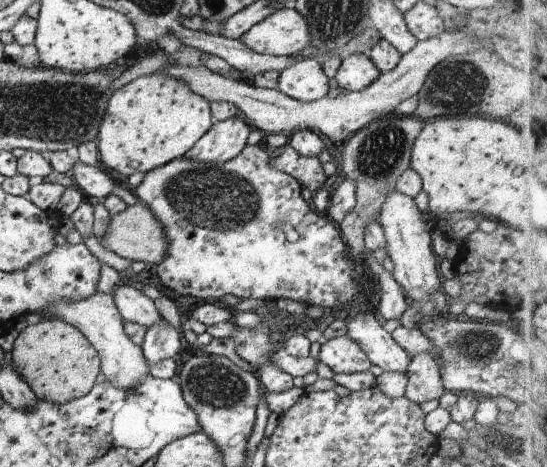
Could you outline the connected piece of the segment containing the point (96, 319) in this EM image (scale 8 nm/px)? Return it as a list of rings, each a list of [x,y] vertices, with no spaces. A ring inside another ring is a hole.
[[[97,291],[92,297],[75,302],[60,300],[53,307],[41,312],[65,321],[83,333],[90,345],[99,353],[101,373],[113,386],[123,390],[132,390],[148,377],[150,369],[142,349],[125,334],[125,322],[118,311],[112,292],[106,295]]]

